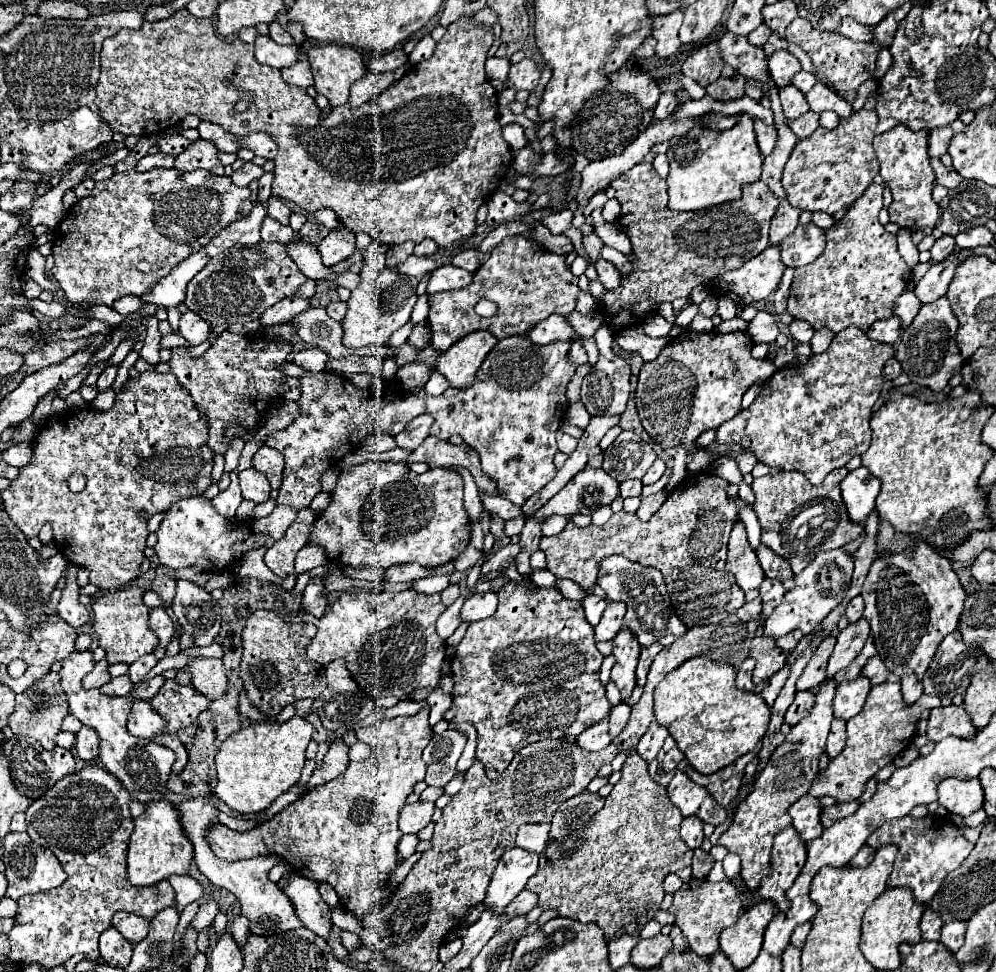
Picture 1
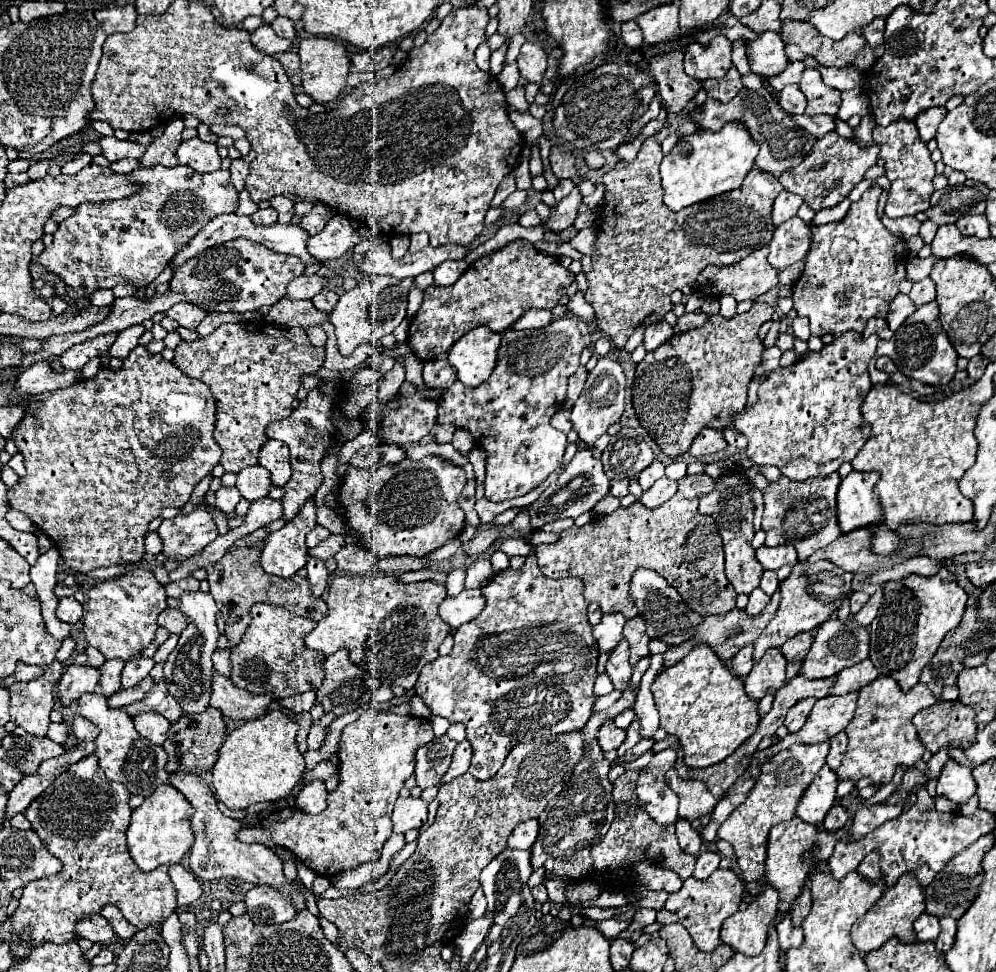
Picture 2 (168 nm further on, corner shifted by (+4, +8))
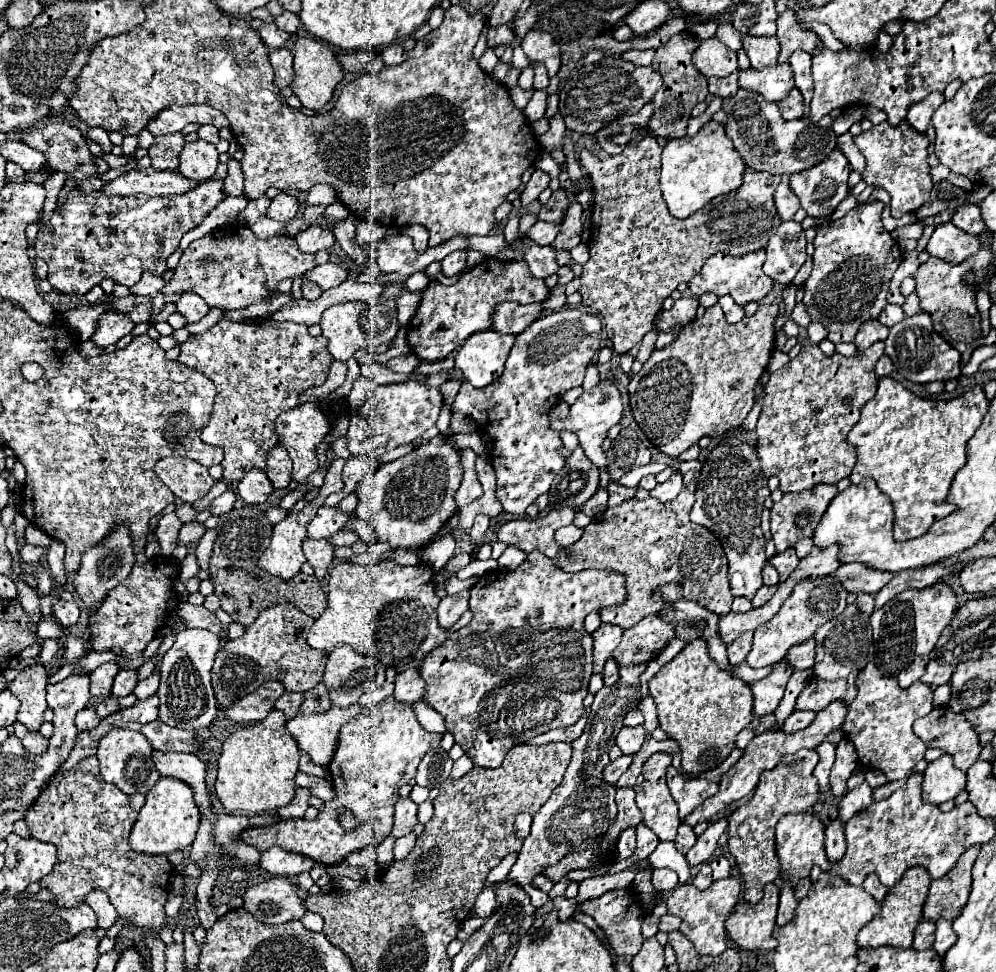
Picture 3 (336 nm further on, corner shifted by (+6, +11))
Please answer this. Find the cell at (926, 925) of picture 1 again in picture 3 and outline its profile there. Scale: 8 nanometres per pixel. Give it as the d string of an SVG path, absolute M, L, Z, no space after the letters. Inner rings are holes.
M922 920L922 922L916 926L912 948L916 948L916 950L926 950L926 948L932 948L932 944L934 944L934 922Z

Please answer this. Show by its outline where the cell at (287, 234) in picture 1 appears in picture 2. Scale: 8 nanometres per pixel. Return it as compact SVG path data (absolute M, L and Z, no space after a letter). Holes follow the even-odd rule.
M266 207L266 209L258 209L252 215L252 221L254 221L254 225L274 225L276 223L276 217L278 217L276 209Z

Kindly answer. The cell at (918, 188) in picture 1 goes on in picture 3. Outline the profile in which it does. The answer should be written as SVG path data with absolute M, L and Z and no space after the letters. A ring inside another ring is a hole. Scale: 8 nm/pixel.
M882 122L874 126L868 132L862 132L854 138L860 152L866 156L866 168L862 172L862 180L872 188L884 188L892 202L892 216L900 218L906 212L916 212L932 192L932 178L930 178L930 166L928 166L928 138L926 134L920 134L908 126L908 122L902 122L900 126L890 126L888 122Z

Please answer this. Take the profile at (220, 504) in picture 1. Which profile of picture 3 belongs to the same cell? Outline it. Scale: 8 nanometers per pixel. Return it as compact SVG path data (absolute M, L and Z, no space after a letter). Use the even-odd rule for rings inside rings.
M226 490L222 496L218 496L216 500L212 500L210 514L212 516L222 516L222 514L230 512L234 508L234 502L236 502L236 494L232 490Z

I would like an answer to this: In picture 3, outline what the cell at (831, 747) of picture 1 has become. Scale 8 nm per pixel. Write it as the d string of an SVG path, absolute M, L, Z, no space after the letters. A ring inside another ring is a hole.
M842 740L836 746L836 762L830 772L830 792L834 796L844 796L846 792L846 780L852 776L852 772L858 768L856 750L848 740Z

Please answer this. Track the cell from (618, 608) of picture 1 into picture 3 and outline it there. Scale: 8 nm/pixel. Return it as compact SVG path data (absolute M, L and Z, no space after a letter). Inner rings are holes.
M602 624L596 634L592 634L594 638L594 674L600 674L604 668L604 662L610 658L612 650L620 644L622 638L620 626L612 626L612 624Z

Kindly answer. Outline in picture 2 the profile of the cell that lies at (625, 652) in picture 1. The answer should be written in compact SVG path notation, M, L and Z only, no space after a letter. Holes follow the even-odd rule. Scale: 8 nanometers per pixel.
M622 639L614 651L610 653L610 659L606 663L606 673L610 675L614 689L620 689L620 685L630 685L632 665L628 663L628 645L626 639Z

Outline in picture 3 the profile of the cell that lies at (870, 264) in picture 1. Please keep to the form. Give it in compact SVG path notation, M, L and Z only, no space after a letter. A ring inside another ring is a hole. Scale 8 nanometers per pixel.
M882 202L862 204L844 218L834 220L830 228L818 228L814 238L814 270L806 280L804 304L812 320L820 320L828 328L828 340L834 344L852 342L860 324L876 320L886 306L886 292L894 270L902 262L896 240L884 230L880 214Z

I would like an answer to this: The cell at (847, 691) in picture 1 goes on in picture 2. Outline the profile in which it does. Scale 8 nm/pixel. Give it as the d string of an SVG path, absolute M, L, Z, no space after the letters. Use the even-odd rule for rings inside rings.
M852 691L852 693L846 693L846 695L828 695L828 697L816 699L816 705L810 711L804 727L796 733L788 733L774 747L758 751L752 757L750 773L754 777L758 777L758 773L760 773L758 771L760 769L758 761L764 759L764 757L776 755L782 749L788 749L792 743L818 743L818 741L830 739L832 735L842 731L850 723L850 719L854 717L856 699L858 699L858 691Z

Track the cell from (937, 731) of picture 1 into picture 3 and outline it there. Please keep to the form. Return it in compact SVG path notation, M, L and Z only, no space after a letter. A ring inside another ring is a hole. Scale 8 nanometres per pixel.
M948 706L934 708L930 714L914 722L914 734L928 746L940 748L954 758L954 766L966 772L980 756L980 740L962 714L954 714Z

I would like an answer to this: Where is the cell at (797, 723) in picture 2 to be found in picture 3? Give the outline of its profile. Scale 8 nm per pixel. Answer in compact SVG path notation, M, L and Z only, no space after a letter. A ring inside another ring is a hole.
M792 712L792 714L786 718L782 730L784 730L786 734L792 734L792 732L798 732L798 730L804 730L804 728L808 728L808 726L812 724L814 716L816 716L816 714L812 714L812 712Z

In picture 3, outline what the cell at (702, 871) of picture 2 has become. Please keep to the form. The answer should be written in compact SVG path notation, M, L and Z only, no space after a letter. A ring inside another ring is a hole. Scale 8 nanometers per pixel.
M710 864L700 866L700 870L698 870L698 874L696 874L696 878L694 878L692 884L694 884L698 890L706 890L706 888L712 884L712 868L710 868Z

